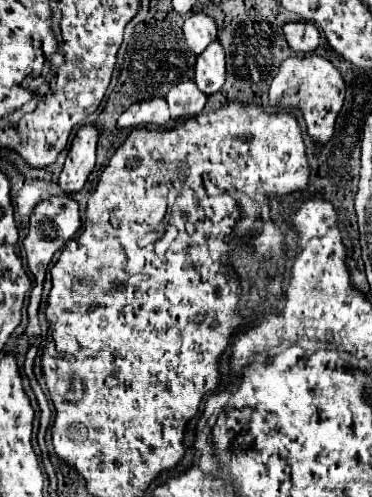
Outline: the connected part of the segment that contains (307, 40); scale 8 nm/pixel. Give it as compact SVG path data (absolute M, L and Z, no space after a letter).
M306 21L286 23L284 25L284 35L286 35L286 41L288 41L290 49L294 53L302 53L302 55L314 53L314 49L318 47L318 41L320 41L320 33L318 33L316 25L306 23Z

